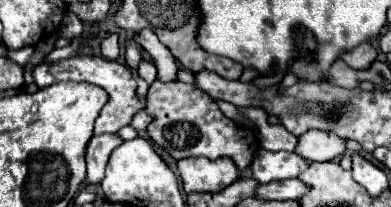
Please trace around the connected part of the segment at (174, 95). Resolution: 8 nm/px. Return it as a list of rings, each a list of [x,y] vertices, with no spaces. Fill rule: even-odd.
[[[154,80],[146,94],[146,108],[152,122],[148,124],[148,138],[164,148],[174,160],[190,158],[190,156],[206,156],[206,158],[230,158],[234,164],[250,164],[258,142],[248,134],[242,126],[228,120],[214,98],[204,94],[200,88],[192,84],[184,84],[180,80],[160,82]]]

